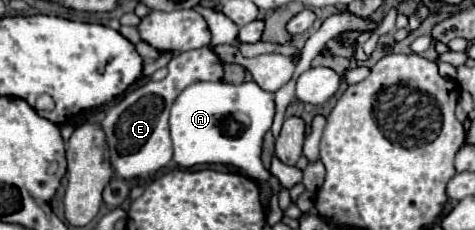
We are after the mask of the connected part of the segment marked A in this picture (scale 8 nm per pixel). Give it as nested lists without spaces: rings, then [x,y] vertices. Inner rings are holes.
[[[196,82],[188,86],[174,102],[172,114],[170,114],[170,132],[172,132],[172,144],[174,144],[174,162],[182,168],[190,168],[196,164],[230,164],[240,168],[244,174],[256,178],[256,180],[268,181],[270,174],[262,166],[260,150],[262,150],[262,138],[270,130],[274,118],[274,94],[264,92],[256,82],[244,82],[244,84],[226,84],[226,82]],[[232,118],[240,124],[238,132],[226,130],[226,120]]]

